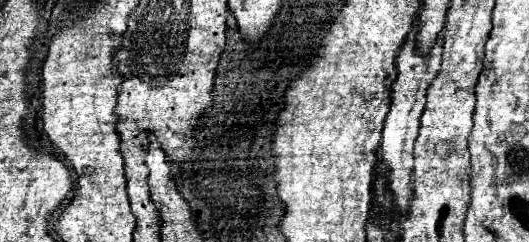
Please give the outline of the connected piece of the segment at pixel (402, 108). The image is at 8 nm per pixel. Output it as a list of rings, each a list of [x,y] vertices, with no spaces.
[[[418,26],[412,28],[412,32],[406,38],[406,44],[402,46],[402,50],[398,52],[396,58],[396,70],[398,76],[392,84],[392,104],[390,104],[390,112],[386,116],[384,122],[384,130],[382,130],[382,144],[380,144],[380,164],[384,164],[384,168],[390,170],[390,178],[388,178],[388,190],[394,196],[396,208],[400,210],[400,214],[406,214],[408,210],[408,200],[410,200],[410,176],[412,176],[412,168],[414,168],[414,156],[412,156],[412,148],[414,148],[414,140],[418,136],[418,128],[420,128],[420,116],[426,104],[426,88],[430,86],[432,78],[436,76],[438,68],[440,68],[440,46],[442,46],[442,36],[438,36],[436,46],[432,48],[432,52],[422,58],[414,52],[414,36],[418,32]]]

